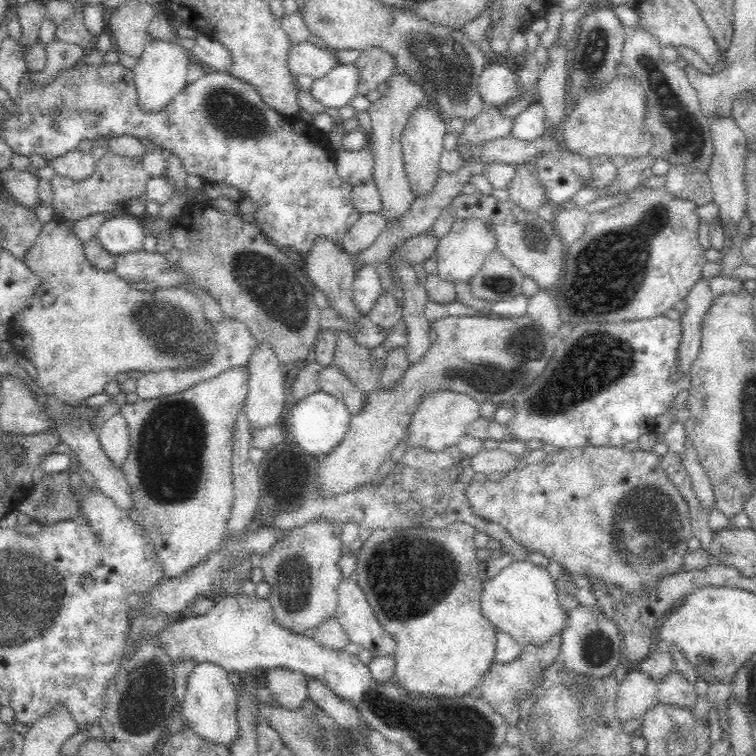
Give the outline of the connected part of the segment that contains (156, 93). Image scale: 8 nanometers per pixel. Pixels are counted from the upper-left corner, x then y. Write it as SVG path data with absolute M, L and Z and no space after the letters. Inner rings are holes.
M153 40L131 70L136 90L136 107L144 116L160 115L187 86L188 52L170 41Z

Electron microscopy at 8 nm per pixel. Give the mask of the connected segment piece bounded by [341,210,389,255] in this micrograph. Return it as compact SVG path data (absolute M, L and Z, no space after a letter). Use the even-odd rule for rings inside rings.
M383 210L370 213L359 213L358 220L348 228L341 244L351 255L362 252L380 236L389 220Z

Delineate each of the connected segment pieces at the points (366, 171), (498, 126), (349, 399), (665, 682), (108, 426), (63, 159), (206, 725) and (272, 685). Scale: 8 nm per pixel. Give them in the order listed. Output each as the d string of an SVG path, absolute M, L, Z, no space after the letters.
M370 142L356 151L338 150L335 153L335 165L339 177L349 184L358 184L373 176L375 156Z
M485 106L482 114L465 125L463 136L469 142L504 138L511 134L514 123L514 118L504 115L504 107Z
M336 364L322 367L320 373L320 388L324 392L334 393L342 397L347 404L351 416L358 416L368 402L369 395L364 392L342 369Z
M669 672L656 686L656 703L690 709L696 702L696 689L681 672Z
M114 413L101 424L95 434L104 452L115 462L116 466L122 466L129 450L127 421L119 413Z
M76 147L70 148L64 154L58 154L49 164L52 165L55 174L82 180L94 170L95 162L91 153L82 152Z
M208 663L195 664L192 672L188 674L186 692L181 704L181 717L208 740L216 744L228 746L228 742L236 736L236 701L234 686L230 674L222 665Z
M278 667L266 671L266 686L274 696L275 705L296 710L308 700L309 677Z

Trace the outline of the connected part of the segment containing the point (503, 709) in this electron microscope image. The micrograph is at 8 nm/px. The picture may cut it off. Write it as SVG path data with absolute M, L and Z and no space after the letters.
M558 630L556 634L550 636L544 644L526 644L521 646L520 654L502 664L500 662L492 662L490 668L486 670L480 682L481 699L492 707L492 710L500 715L509 725L516 725L518 720L518 710L516 704L517 694L533 680L533 674L538 672L540 668L545 668L548 664L552 664L556 658L560 657L563 644L563 631Z

